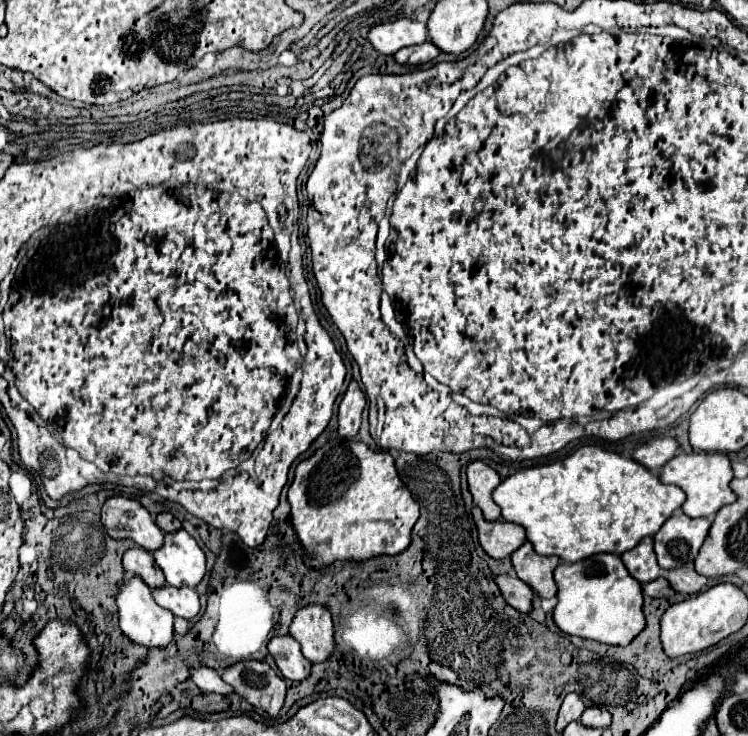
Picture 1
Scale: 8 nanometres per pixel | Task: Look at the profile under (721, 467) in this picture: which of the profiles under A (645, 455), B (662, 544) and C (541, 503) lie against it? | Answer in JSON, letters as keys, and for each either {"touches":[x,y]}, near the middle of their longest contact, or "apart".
{"A":{"touches":[667,462]},"B":{"touches":[694,517]},"C":{"touches":[677,486]}}

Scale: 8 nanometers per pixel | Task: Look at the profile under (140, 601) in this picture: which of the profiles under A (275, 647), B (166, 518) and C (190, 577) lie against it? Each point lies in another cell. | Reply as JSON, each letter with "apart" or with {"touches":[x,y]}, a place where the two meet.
{"A":"apart","B":"apart","C":"apart"}

